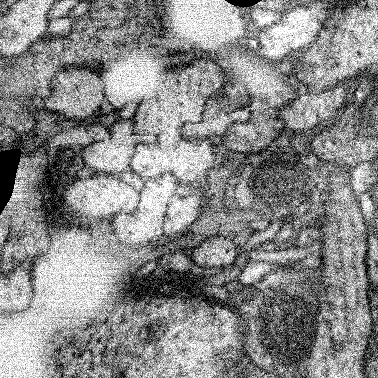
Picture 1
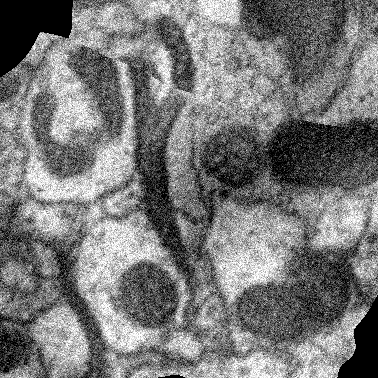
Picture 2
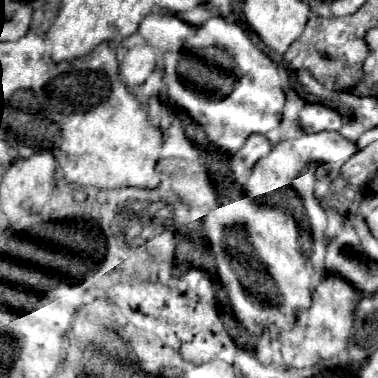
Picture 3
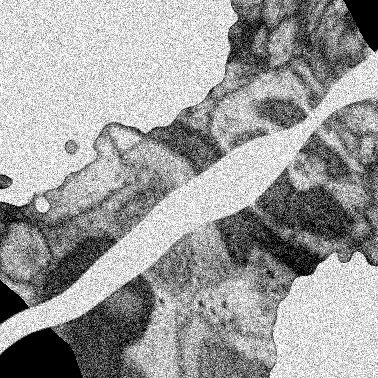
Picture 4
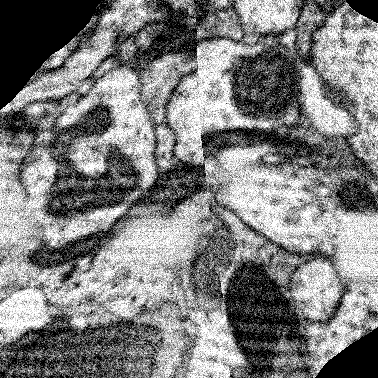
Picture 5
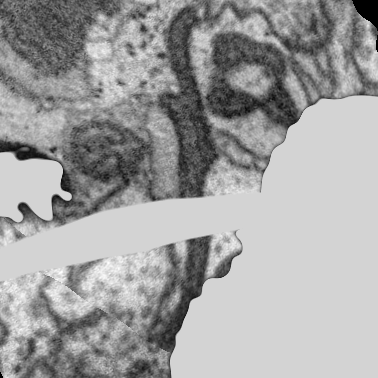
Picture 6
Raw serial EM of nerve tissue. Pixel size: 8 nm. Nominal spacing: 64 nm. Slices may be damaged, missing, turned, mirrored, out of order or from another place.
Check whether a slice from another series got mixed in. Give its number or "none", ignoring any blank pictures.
1

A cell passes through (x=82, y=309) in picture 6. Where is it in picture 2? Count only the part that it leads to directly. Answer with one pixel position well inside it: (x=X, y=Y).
(x=340, y=227)

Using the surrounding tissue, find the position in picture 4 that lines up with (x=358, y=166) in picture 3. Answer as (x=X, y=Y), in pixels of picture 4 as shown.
(x=326, y=33)

